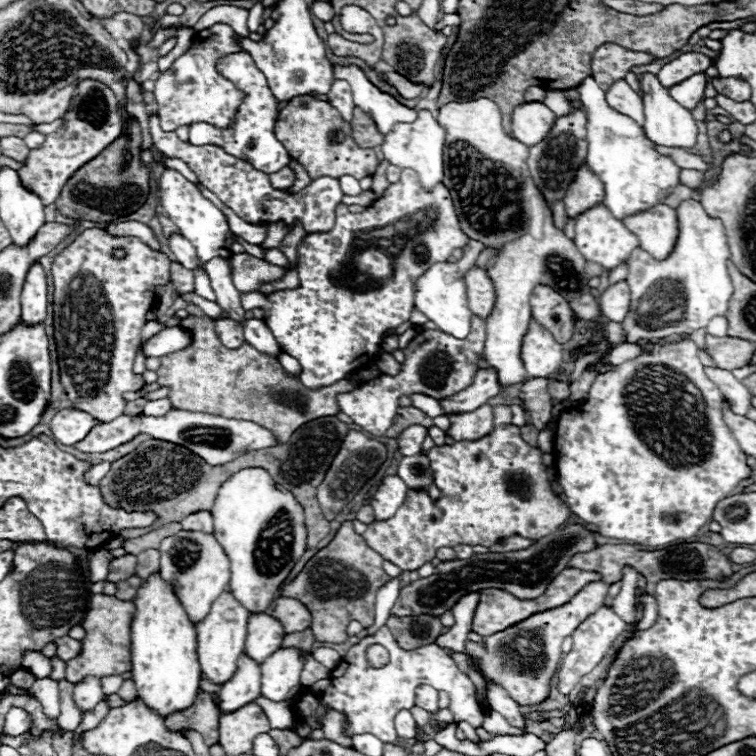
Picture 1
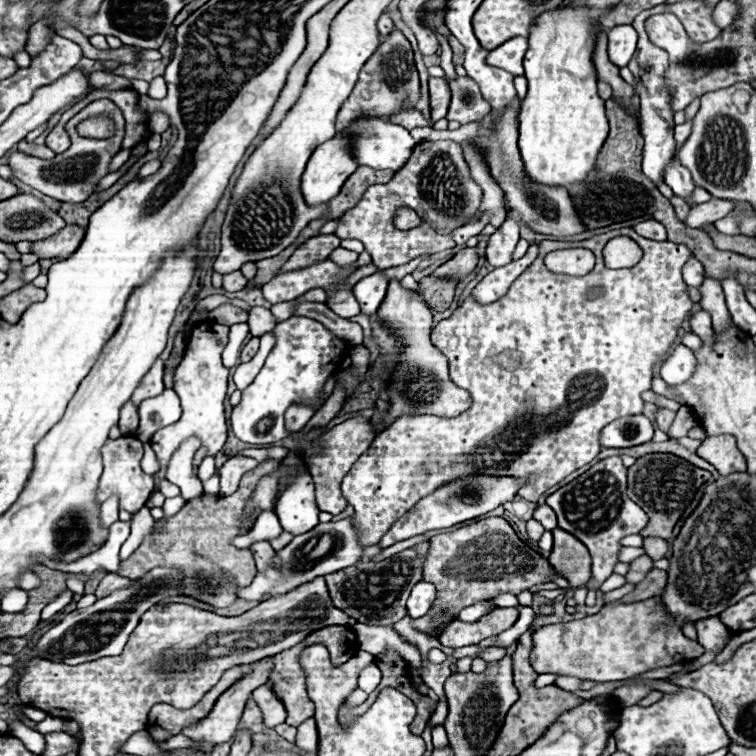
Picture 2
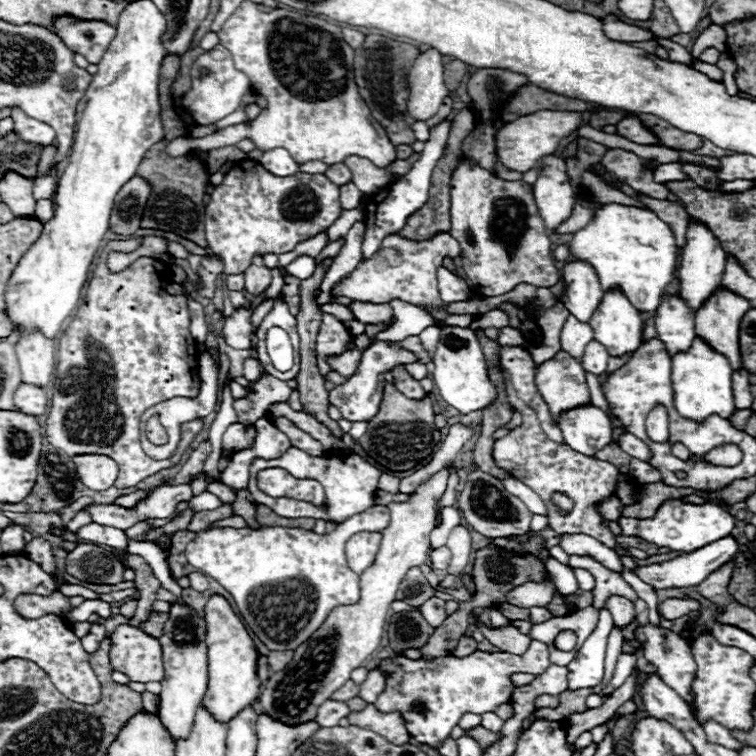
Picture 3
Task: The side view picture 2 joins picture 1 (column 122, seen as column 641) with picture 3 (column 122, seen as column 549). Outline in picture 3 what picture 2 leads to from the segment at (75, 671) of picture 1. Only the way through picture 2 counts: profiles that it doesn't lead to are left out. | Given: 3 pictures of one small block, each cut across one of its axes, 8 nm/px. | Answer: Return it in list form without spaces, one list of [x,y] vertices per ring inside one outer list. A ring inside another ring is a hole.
[[[130,624],[118,626],[112,636],[110,662],[114,670],[126,674],[132,682],[160,682],[164,678],[162,646],[156,638]]]

